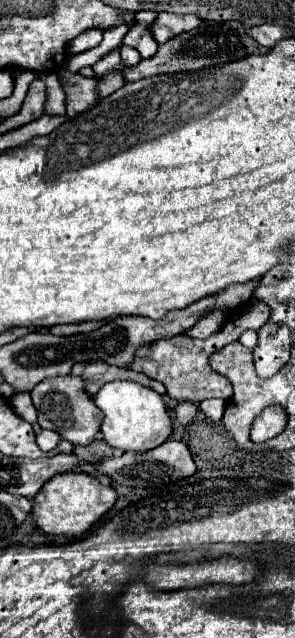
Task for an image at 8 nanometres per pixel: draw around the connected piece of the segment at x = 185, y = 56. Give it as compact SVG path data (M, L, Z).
M204 21L198 29L194 31L186 31L182 35L176 35L174 39L166 41L164 45L158 47L158 53L152 59L144 59L140 61L136 67L128 67L124 65L120 57L120 47L116 51L112 51L110 55L106 55L104 59L100 59L92 69L96 73L98 79L102 79L106 73L112 71L120 71L126 83L132 81L140 81L152 75L162 75L162 73L178 73L178 71L198 71L204 67L212 67L212 65L222 65L222 63L230 63L230 61L238 61L250 55L264 55L270 49L258 45L250 35L246 25L238 23L238 21L228 21L228 23L212 23L212 21Z

